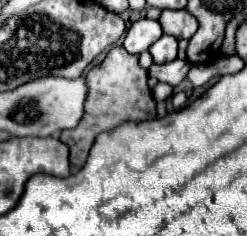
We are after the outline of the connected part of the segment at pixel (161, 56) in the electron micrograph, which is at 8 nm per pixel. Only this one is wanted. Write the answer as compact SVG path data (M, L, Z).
M164 34L160 40L156 40L150 46L150 54L152 54L156 64L166 64L166 62L174 60L178 54L178 40L174 36Z

